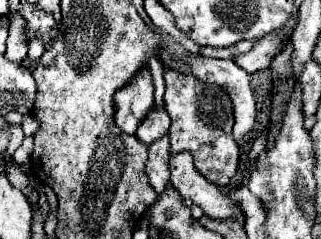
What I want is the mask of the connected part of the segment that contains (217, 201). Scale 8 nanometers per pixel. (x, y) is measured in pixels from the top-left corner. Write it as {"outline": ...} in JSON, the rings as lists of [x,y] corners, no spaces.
{"outline":[[[177,152],[169,160],[169,172],[171,172],[171,184],[173,188],[183,196],[193,200],[193,204],[201,206],[209,218],[225,220],[229,218],[237,206],[229,200],[229,196],[209,180],[205,180],[195,164],[193,156],[189,152]]]}

